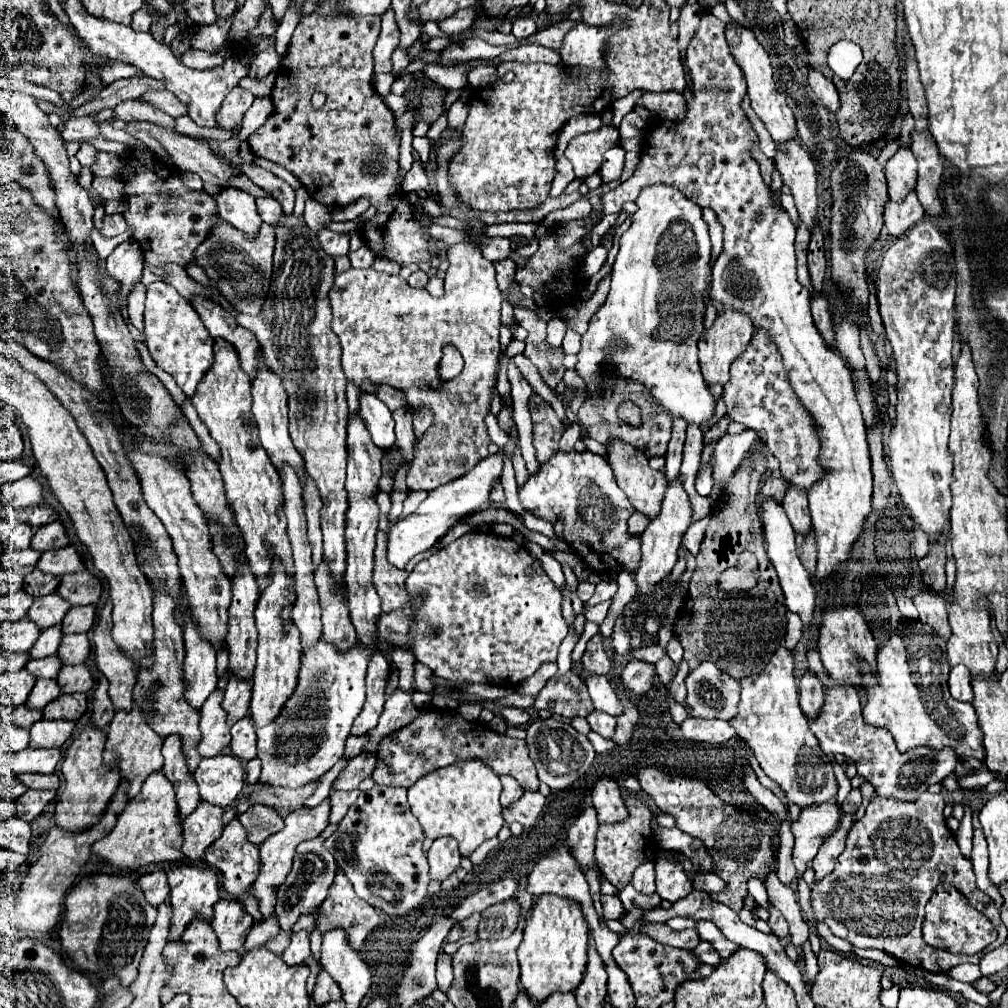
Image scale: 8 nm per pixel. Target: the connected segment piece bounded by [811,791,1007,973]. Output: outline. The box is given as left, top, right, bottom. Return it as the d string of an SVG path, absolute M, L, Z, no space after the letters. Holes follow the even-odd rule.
M925 791L925 793L923 793L919 799L915 799L915 801L901 801L901 799L895 799L895 797L875 797L875 799L869 803L869 809L865 811L865 815L863 815L863 817L861 817L861 819L859 819L855 825L853 825L853 833L851 833L851 835L849 835L849 839L847 839L845 851L843 851L843 853L839 855L839 859L837 859L837 867L835 867L835 869L833 869L829 875L825 875L823 879L815 879L815 881L813 881L813 889L811 889L811 907L813 907L815 915L817 915L817 921L825 923L825 925L831 929L831 933L833 933L833 935L837 935L837 937L841 937L841 939L847 939L849 943L853 943L853 945L855 945L855 947L859 947L859 949L869 949L869 947L875 947L875 949L881 949L881 951L887 951L887 953L891 953L891 955L893 955L895 959L899 959L901 963L909 963L911 967L921 967L921 969L927 969L927 971L931 971L931 973L947 973L951 967L955 967L955 965L959 965L959 963L979 963L979 959L981 959L985 953L996 949L999 947L999 945L1001 945L1001 943L1005 943L1005 939L1007 939L1007 927L1005 927L1005 925L1001 923L1001 919L999 919L999 909L995 907L995 901L993 901L989 895L985 895L985 893L983 893L983 891L977 887L977 883L975 883L975 873L973 873L973 865L971 865L971 861L969 861L967 857L963 857L963 855L961 855L961 851L959 851L959 845L957 845L957 841L955 841L955 835L949 831L949 827L947 827L947 823L945 823L945 817L943 817L943 807L945 807L945 801L943 801L943 797L941 797L941 795L933 795L933 793L929 793L929 791ZM939 883L951 883L951 885L953 885L953 887L957 887L961 893L983 893L983 907L981 907L981 909L983 909L983 915L985 915L985 917L987 917L987 919L993 923L993 927L997 929L998 935L997 939L991 943L991 945L983 949L981 953L977 953L977 955L959 955L959 953L951 953L951 951L935 949L935 947L931 947L931 945L927 945L927 943L925 943L925 939L923 939L923 935L921 935L921 923L923 923L923 915L925 915L925 903L929 901L929 897L931 897L933 889L935 889Z

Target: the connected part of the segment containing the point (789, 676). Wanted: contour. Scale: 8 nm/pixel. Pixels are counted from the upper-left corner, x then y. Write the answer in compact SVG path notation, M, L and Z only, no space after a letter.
M777 647L771 655L769 665L757 675L739 679L741 701L737 715L729 725L743 737L753 749L761 769L783 787L787 803L807 807L811 803L823 803L837 795L837 781L827 755L817 747L815 735L809 731L807 717L799 705L797 679L793 675L795 655L787 647Z

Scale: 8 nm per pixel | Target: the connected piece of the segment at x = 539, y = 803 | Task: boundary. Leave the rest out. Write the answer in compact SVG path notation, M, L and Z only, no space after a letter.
M523 791L523 797L513 801L509 807L503 807L505 823L521 823L523 827L535 825L537 817L541 815L545 805L545 797L537 791Z

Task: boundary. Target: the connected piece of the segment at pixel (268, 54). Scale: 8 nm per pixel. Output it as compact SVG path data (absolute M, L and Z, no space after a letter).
M275 37L269 45L269 49L265 49L265 53L259 53L257 57L250 64L248 76L251 78L261 79L261 77L267 77L271 71L279 69L279 63L281 63L281 57L277 57L275 49L273 49L273 43L275 43Z

